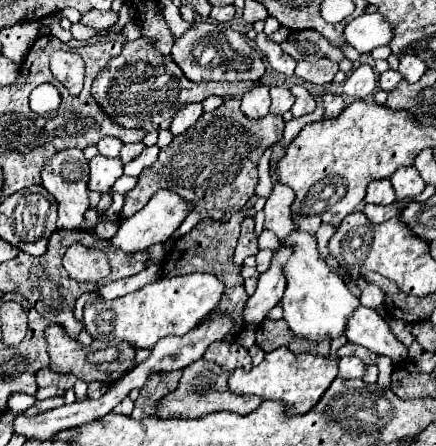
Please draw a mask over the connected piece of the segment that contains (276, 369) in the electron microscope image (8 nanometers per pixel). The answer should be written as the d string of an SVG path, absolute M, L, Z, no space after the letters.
M286 346L276 348L264 356L264 360L250 372L242 368L234 370L228 378L228 388L234 394L254 394L262 400L280 400L286 404L286 414L306 414L326 392L338 374L338 364L312 354L292 354Z

